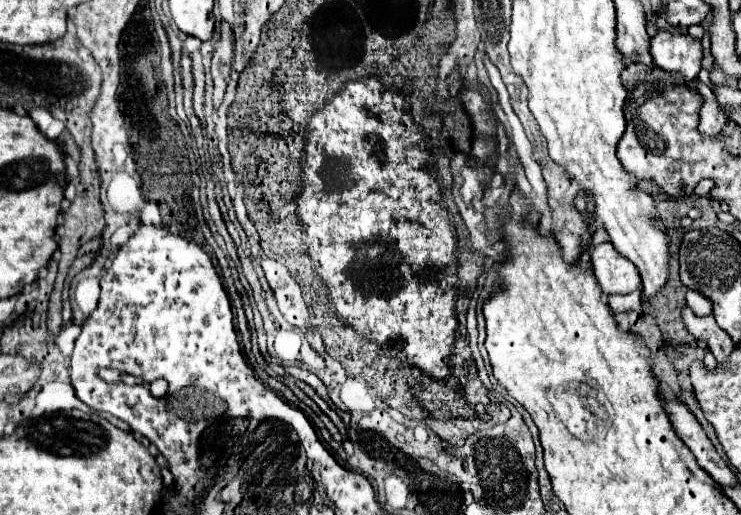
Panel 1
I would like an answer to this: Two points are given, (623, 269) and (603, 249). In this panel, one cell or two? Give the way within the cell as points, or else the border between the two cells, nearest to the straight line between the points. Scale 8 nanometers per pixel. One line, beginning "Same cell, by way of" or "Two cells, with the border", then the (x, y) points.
Same cell, by way of (612, 261)

